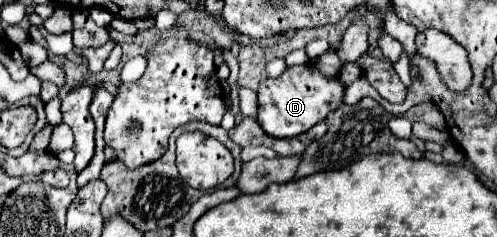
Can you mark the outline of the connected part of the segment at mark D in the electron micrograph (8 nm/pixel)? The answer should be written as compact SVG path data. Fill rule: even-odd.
M299 65L287 69L275 79L267 79L259 85L259 111L257 123L261 129L277 139L297 137L309 131L315 123L323 121L329 111L337 109L343 103L343 85L339 79L327 79L311 65Z

